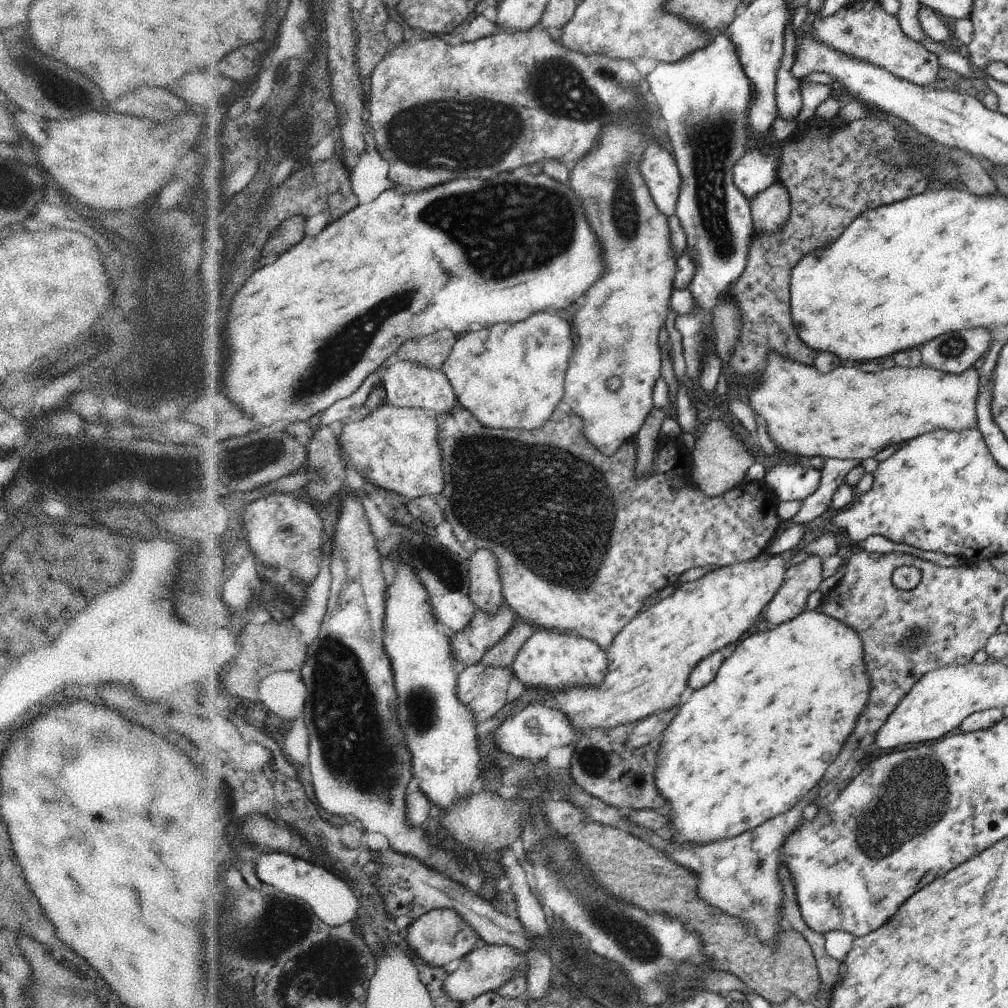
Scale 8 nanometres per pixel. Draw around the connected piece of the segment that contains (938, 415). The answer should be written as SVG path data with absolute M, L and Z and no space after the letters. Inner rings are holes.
M768 352L766 368L760 382L748 390L748 404L754 410L756 418L762 418L766 434L776 444L777 450L798 456L812 458L822 456L852 461L873 461L882 448L890 444L912 440L924 432L942 428L942 430L961 431L977 428L978 398L980 391L980 374L974 366L962 374L938 372L932 368L900 368L866 374L856 366L838 366L836 370L822 374L816 368L800 362L790 362L776 352Z

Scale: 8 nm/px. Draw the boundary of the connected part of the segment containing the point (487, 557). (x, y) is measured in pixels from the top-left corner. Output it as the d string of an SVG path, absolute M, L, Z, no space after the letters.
M488 548L478 549L469 559L472 602L478 611L494 612L504 602L498 574L498 558Z

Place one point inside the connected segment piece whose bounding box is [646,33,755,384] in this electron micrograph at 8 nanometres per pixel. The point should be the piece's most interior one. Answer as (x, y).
(704, 100)

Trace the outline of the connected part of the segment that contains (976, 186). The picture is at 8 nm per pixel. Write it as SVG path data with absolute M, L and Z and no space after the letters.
M955 147L948 148L952 158L960 170L962 182L966 184L966 188L976 196L990 196L996 194L995 182L986 172L985 166L980 164L980 159L972 154L957 154L960 151Z

